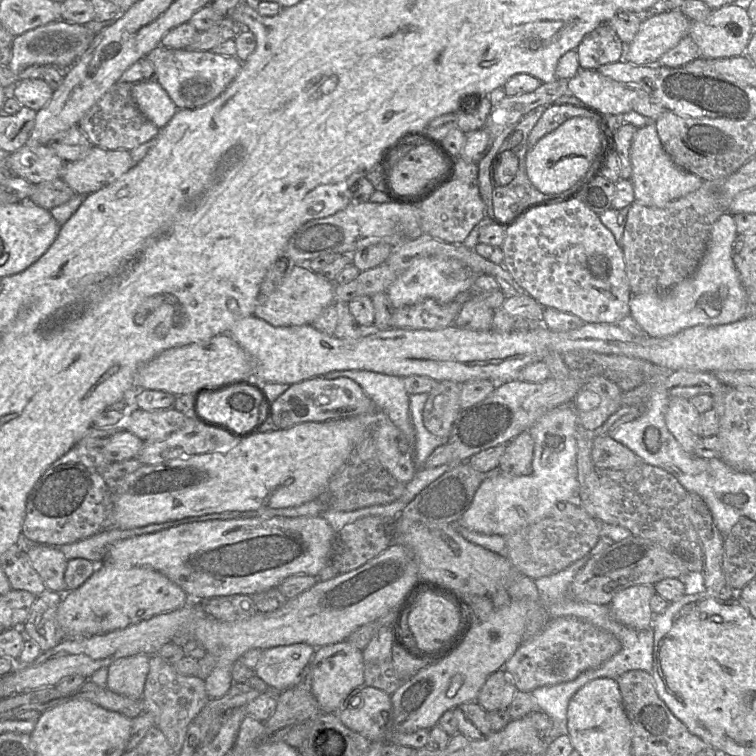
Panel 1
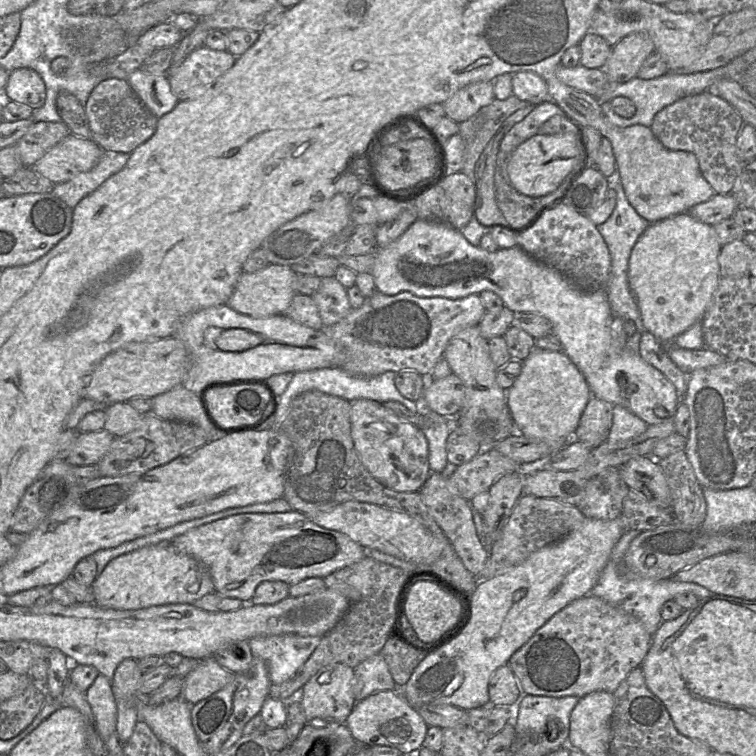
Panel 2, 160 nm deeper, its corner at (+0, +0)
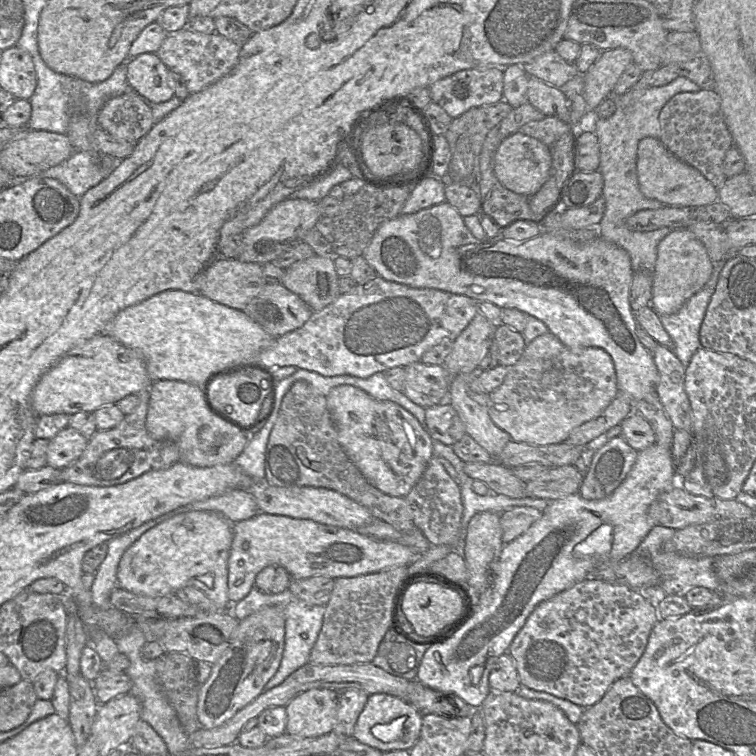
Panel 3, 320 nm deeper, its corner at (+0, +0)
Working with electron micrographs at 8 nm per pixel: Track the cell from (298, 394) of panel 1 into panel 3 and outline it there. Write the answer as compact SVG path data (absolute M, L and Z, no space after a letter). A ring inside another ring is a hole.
M448 401L426 408L425 430L433 441L452 446L465 433L465 426Z

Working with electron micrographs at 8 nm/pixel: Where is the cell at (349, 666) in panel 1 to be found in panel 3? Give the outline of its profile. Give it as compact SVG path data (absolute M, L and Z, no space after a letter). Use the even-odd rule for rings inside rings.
M319 688L297 695L285 706L286 733L307 738L331 732L336 723L340 693Z

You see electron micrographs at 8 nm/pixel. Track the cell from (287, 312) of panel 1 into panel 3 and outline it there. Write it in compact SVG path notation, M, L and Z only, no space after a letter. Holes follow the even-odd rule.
M216 257L200 275L198 293L230 308L243 310L266 282L261 264Z

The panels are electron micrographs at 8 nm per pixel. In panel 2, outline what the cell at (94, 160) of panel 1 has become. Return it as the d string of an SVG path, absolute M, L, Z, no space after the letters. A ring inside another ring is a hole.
M70 133L36 161L32 168L54 184L62 183L91 170L102 154L103 149L94 140Z

